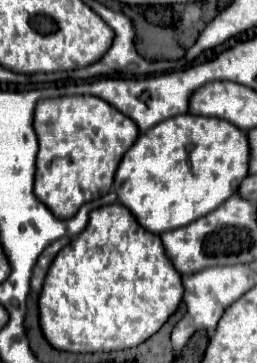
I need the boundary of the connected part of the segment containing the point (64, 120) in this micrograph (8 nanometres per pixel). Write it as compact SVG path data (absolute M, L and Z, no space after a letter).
M60 96L40 100L34 112L34 130L40 144L36 158L34 194L58 218L72 218L82 204L108 194L116 174L116 164L120 164L120 156L124 156L124 152L132 146L132 140L136 140L140 134L132 118L116 112L116 108L104 104L104 100L96 96Z

